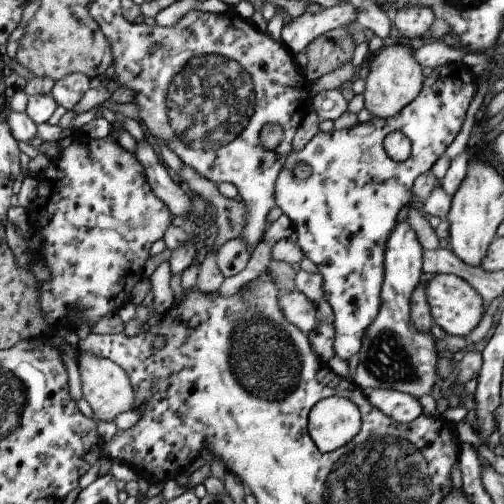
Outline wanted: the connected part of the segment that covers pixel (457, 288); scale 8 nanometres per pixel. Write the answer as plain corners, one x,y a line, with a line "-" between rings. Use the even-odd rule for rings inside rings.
439,273
426,284
426,301
430,308
432,322
446,334
467,337
481,320
484,311
481,295
462,278
451,273

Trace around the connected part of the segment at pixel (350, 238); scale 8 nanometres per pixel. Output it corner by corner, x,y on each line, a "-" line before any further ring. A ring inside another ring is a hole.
461,62
457,63
449,63
441,66
436,66
432,68
430,74
423,79
421,88
417,93
417,96
409,104
406,104
397,114
393,116
387,117
386,119
380,119
379,117
373,117
366,122
359,123
357,122
352,127
341,130
332,130
329,133
324,133
322,131
317,131
316,134
301,148
299,151
289,151
289,154
286,154
285,162
277,175
277,178
274,182
274,206
277,207
283,214
287,215
287,218
291,221
292,229
296,232
297,241
296,243
299,245
301,252
304,254
305,258
308,258
318,268
318,273
322,276
323,283
323,300
326,300
329,303
329,306
332,308
332,312
334,314
334,335
332,338
332,352
337,358
341,360
347,361
351,354
357,354
359,347
361,346
361,339
363,333
366,331
367,326
372,323
372,320
375,318
377,314
379,303
380,303
380,286
382,283
382,276
384,271
384,248
387,237
392,233
392,228
396,225
395,216
397,216
397,212
403,208
403,206
409,206
409,201
411,200
411,185
413,184
413,180
419,176
419,174
423,174
423,172
427,172
431,165
439,156
443,154
443,151
449,144
453,138
455,138
456,134
459,132
459,128
461,128
461,123
463,122
463,118
465,118
465,110
467,110
467,105
471,102
471,98
473,98
476,92
476,76
467,66
463,65
-
391,131
399,131
402,132
410,142
410,153
409,158
406,158
404,161
393,162
391,158
387,156
387,153
383,150
383,139
387,134
-
299,161
304,161
307,166
309,166
309,170
311,171
311,175
309,178
305,180
298,180
294,178
291,173
293,165

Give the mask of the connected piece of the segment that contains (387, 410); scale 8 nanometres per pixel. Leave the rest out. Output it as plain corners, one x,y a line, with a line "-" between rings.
365,389
362,393
371,406
398,423
411,422
422,413
419,401
408,394
385,389

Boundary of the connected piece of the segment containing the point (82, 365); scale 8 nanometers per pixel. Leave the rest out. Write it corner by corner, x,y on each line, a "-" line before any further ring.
80,351
77,358
77,368
80,376
80,389
82,398
89,404
94,416
102,421
113,421
114,416
120,412
130,410
133,404
134,392
126,372
111,360
98,357
87,351

